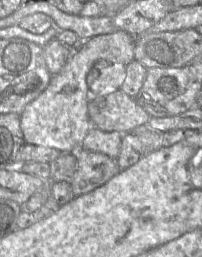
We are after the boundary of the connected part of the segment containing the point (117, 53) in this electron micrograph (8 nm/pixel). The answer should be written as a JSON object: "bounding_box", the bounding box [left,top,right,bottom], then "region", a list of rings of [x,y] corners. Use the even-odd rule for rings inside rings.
{"bounding_box":[20,31,136,153],"region":[[[123,31],[95,36],[79,41],[78,48],[70,48],[70,58],[59,73],[52,75],[48,87],[26,105],[20,115],[24,142],[55,148],[62,153],[76,153],[91,128],[88,115],[89,88],[86,77],[96,61],[105,59],[111,64],[129,64],[135,59],[136,37]]]}

